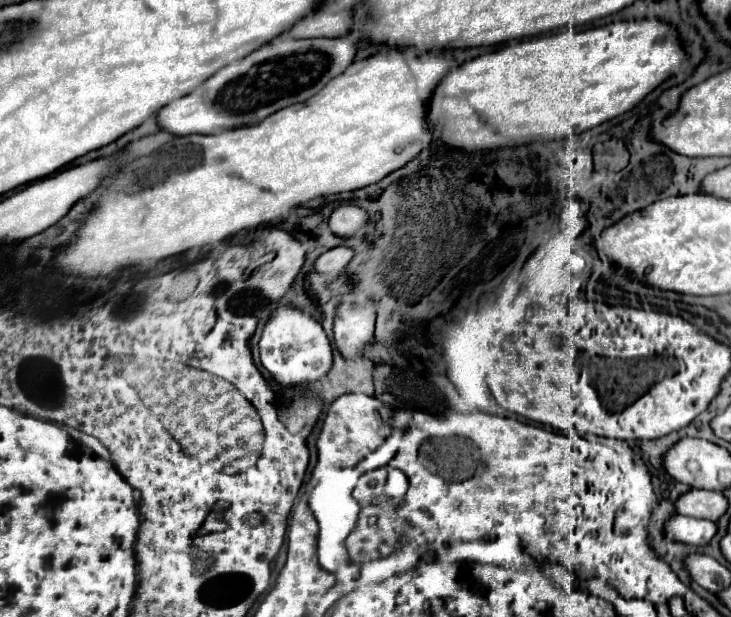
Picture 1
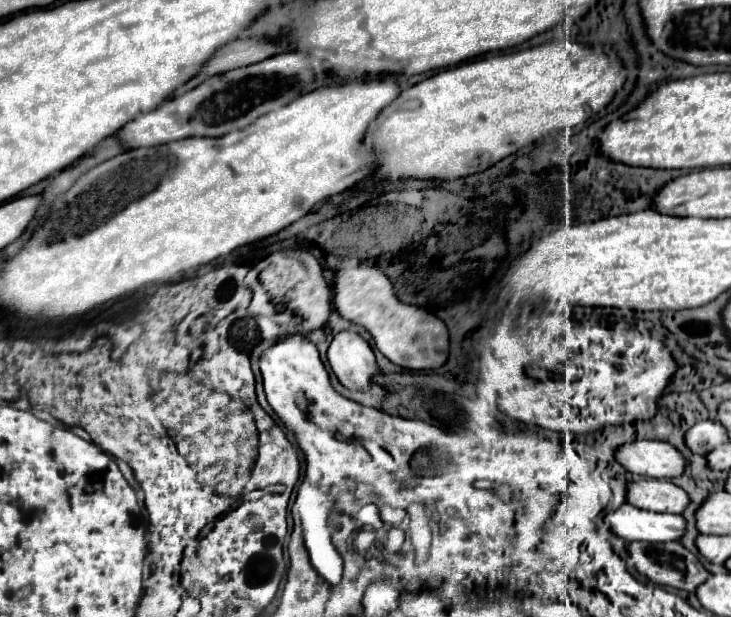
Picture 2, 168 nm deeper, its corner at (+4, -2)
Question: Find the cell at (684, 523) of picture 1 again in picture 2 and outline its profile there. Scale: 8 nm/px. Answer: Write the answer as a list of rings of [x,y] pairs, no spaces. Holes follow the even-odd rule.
[[[622,504],[616,510],[604,516],[604,522],[612,534],[630,542],[630,540],[644,540],[644,542],[670,542],[678,540],[684,530],[686,522],[678,514],[658,514],[648,510],[638,510],[630,504]]]

